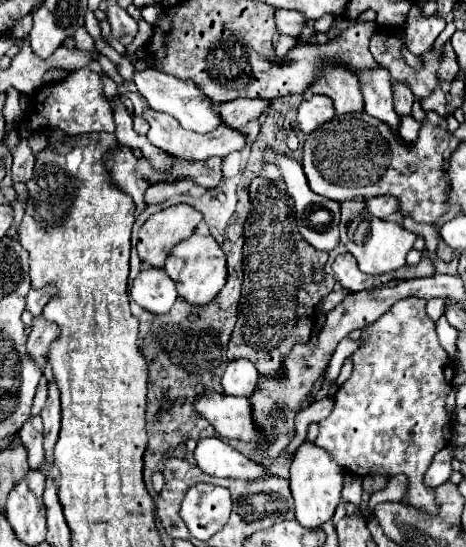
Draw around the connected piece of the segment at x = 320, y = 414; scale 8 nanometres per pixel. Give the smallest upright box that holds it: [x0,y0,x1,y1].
[287,397,333,451]

